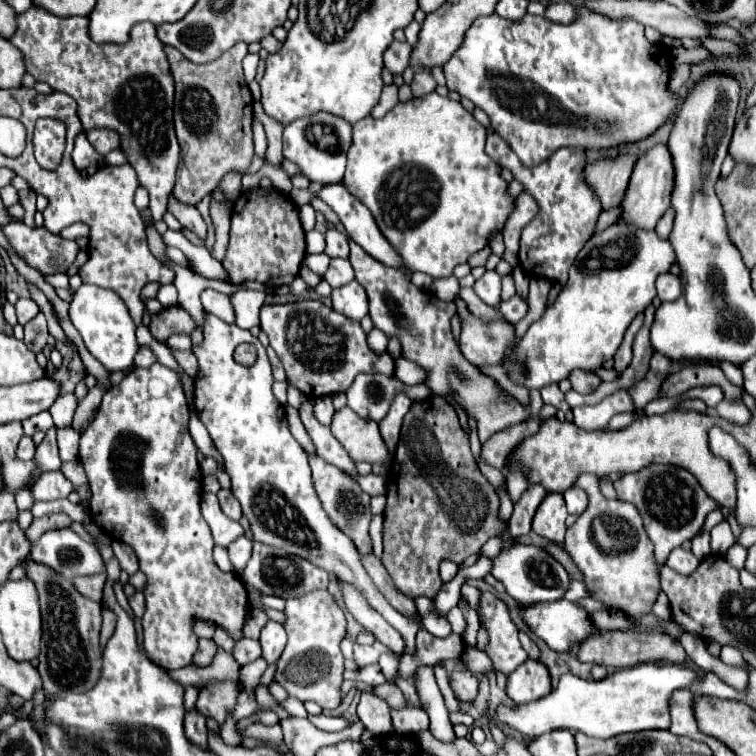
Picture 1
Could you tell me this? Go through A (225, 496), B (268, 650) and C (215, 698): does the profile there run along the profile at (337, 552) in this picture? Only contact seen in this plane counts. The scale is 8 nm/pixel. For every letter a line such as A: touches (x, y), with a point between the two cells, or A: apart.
A: touches (238, 501)
B: apart
C: apart

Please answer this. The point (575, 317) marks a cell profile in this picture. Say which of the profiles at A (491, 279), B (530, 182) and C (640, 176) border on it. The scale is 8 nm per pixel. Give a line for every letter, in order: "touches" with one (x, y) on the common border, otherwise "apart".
A: apart
B: touches (576, 257)
C: touches (635, 224)

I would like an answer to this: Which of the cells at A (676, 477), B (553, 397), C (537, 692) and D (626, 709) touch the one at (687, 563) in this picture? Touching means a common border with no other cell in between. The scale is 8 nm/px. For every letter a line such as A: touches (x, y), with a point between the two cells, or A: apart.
A: touches (671, 552)
B: apart
C: apart
D: apart

